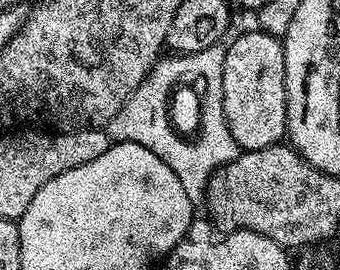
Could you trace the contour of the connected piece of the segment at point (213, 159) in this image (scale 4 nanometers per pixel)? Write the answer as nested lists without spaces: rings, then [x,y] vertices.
[[[217,44],[209,46],[205,51],[211,52],[211,72],[207,74],[211,76],[209,78],[211,102],[209,102],[207,116],[215,116],[215,128],[205,128],[203,142],[189,146],[177,140],[165,124],[165,116],[173,116],[173,102],[177,94],[183,90],[189,90],[189,86],[193,84],[199,72],[203,76],[205,62],[201,58],[201,50],[194,54],[177,52],[169,56],[173,58],[165,56],[157,61],[149,71],[149,75],[139,84],[139,88],[135,88],[133,95],[121,105],[119,112],[115,112],[107,127],[108,135],[113,142],[143,144],[143,148],[155,152],[155,156],[159,156],[163,164],[167,164],[167,168],[171,168],[171,172],[179,176],[179,184],[183,184],[183,189],[187,191],[187,196],[194,204],[204,199],[205,189],[209,187],[209,176],[216,170],[220,170],[222,166],[226,166],[231,160],[235,160],[239,153],[237,142],[231,136],[231,128],[227,128],[227,120],[223,113],[223,86],[219,86],[219,74],[217,74],[219,58],[225,58],[225,56],[217,54]]]

